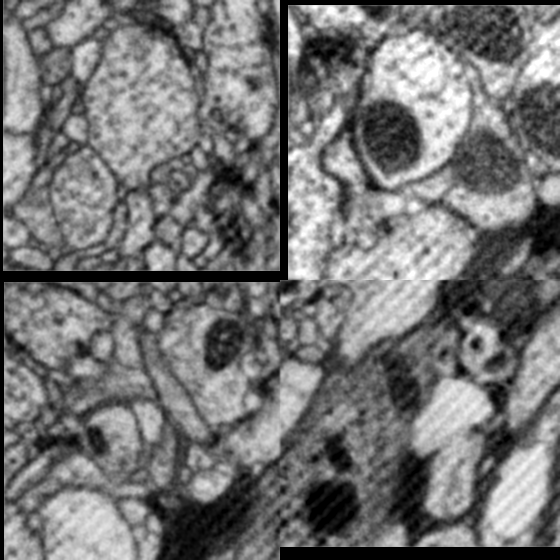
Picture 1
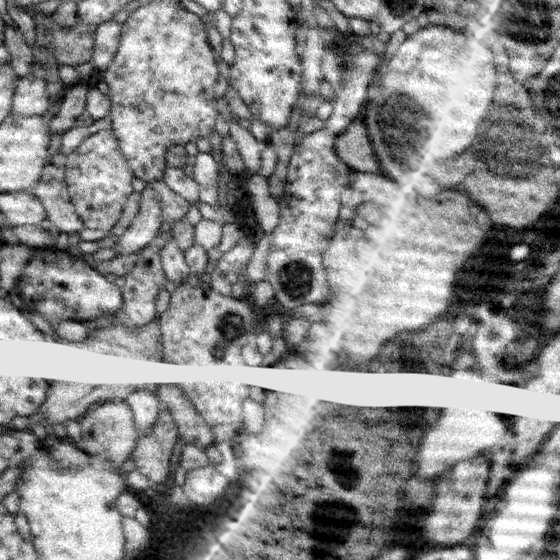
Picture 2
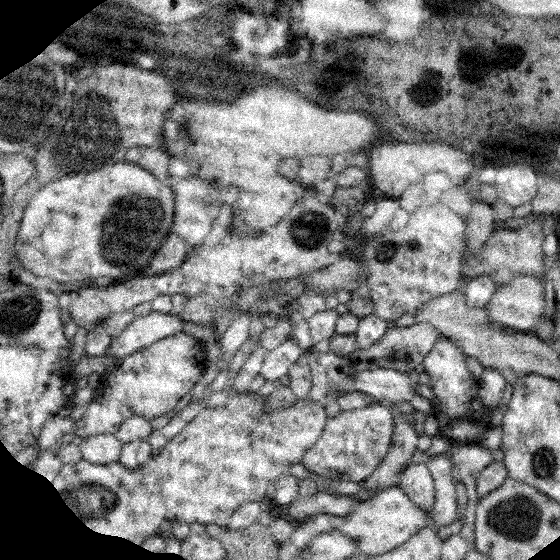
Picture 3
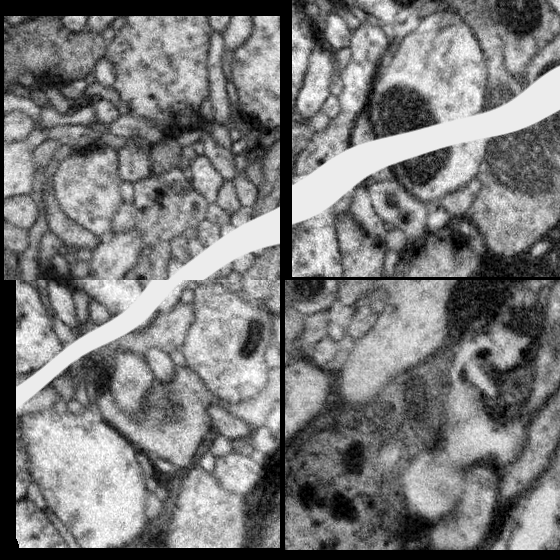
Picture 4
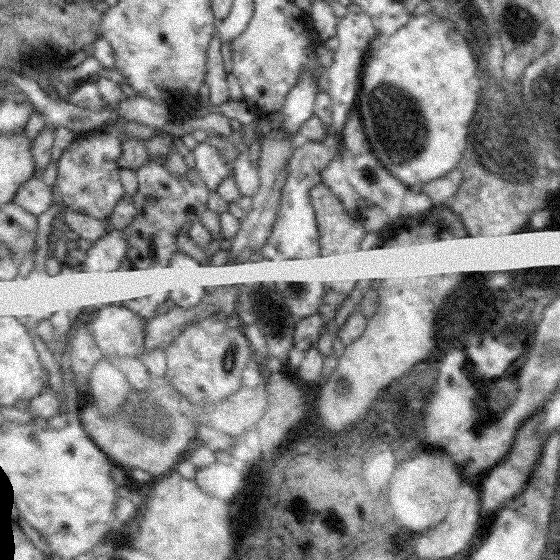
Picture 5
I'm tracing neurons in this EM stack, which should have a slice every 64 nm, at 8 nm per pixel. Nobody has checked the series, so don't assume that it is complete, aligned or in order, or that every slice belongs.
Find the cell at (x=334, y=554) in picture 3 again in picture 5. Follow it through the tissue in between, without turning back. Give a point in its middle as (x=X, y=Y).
(x=14, y=116)

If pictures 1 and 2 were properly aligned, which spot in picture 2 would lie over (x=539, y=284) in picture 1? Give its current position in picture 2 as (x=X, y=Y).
(x=559, y=287)

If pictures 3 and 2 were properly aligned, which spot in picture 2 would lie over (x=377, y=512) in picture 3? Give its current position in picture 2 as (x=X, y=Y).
(x=26, y=160)

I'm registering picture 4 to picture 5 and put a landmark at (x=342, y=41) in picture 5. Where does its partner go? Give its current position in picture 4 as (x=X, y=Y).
(x=351, y=51)

